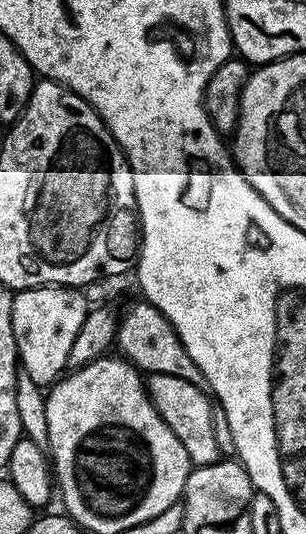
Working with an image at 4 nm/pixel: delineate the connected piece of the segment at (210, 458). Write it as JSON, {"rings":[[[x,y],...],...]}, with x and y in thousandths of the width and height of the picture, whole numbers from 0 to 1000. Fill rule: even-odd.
{"rings":[[[549,699],[490,702],[477,710],[477,732],[536,796],[549,796],[549,803],[575,811],[588,833],[601,833],[634,875],[693,871],[729,858],[719,831],[706,826],[706,803],[693,803],[693,766],[703,757],[676,734],[627,721],[627,713],[601,713],[601,706],[562,706]]]}

